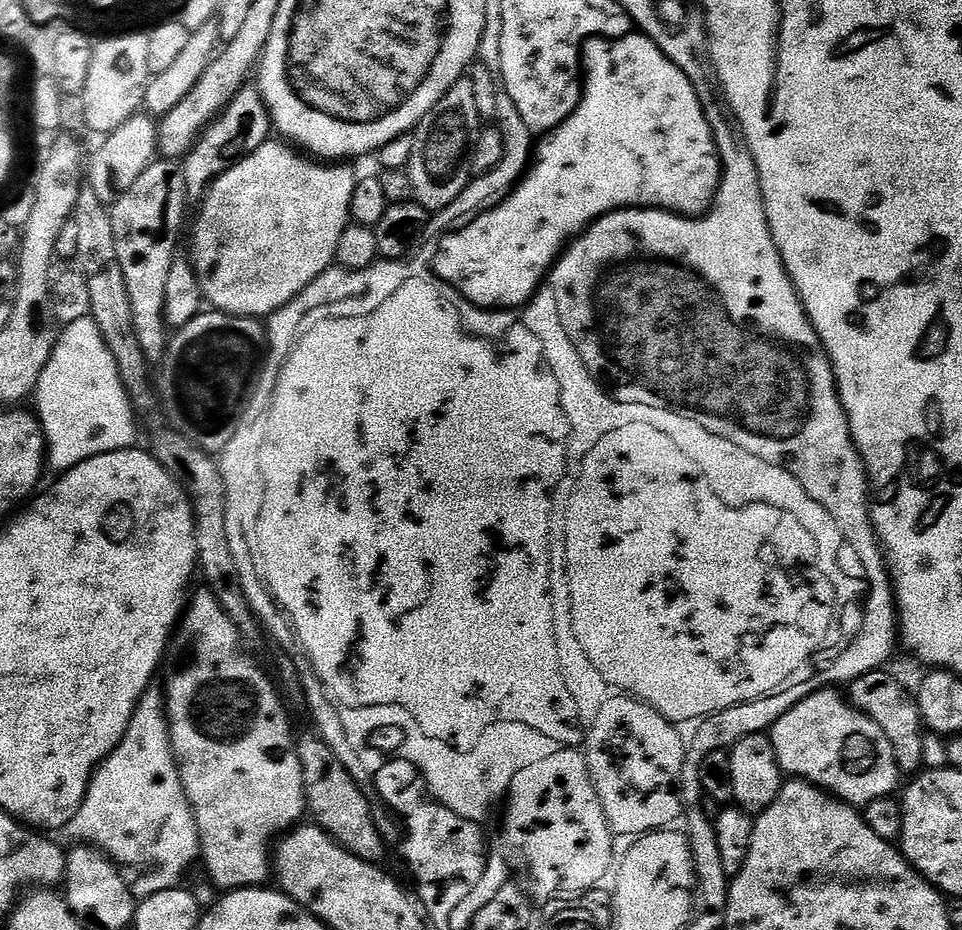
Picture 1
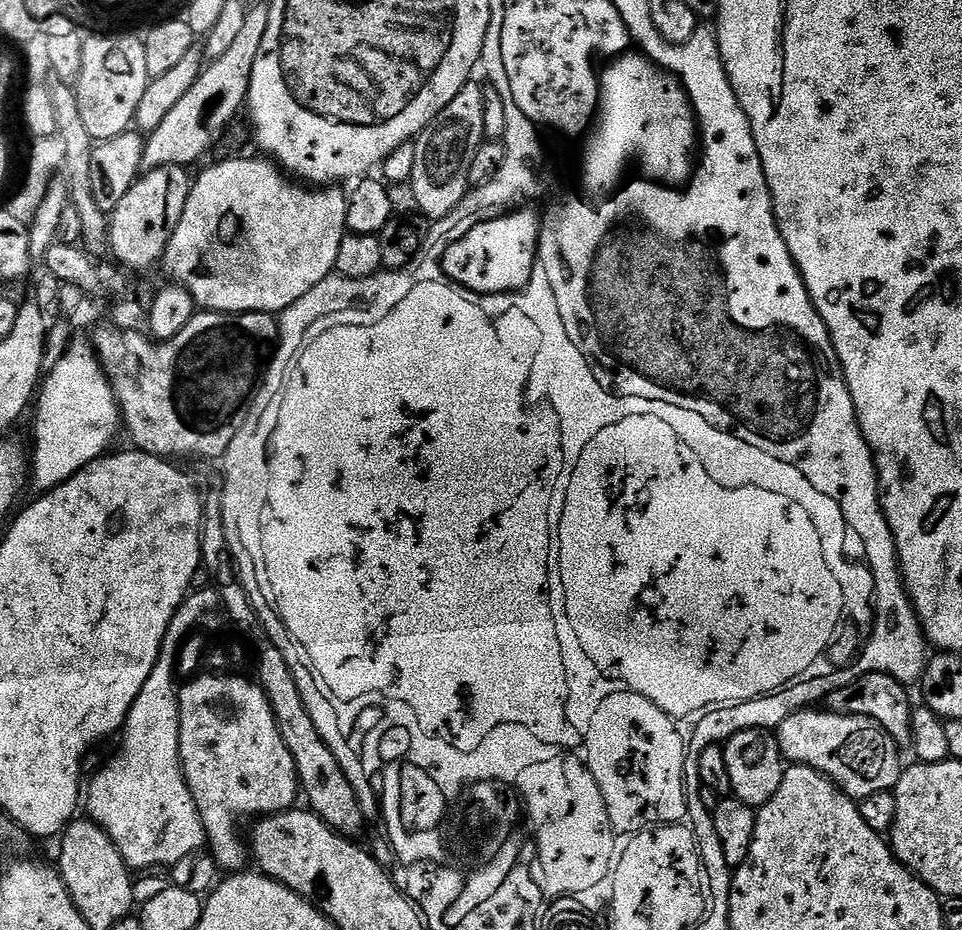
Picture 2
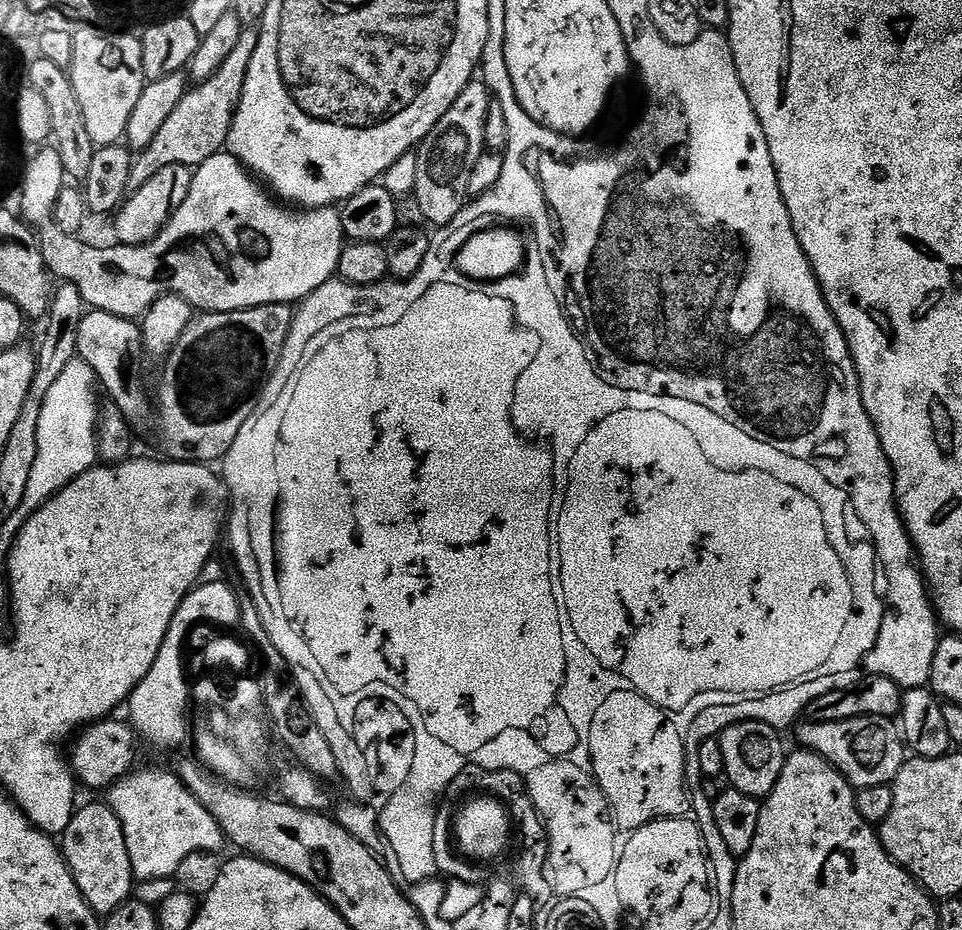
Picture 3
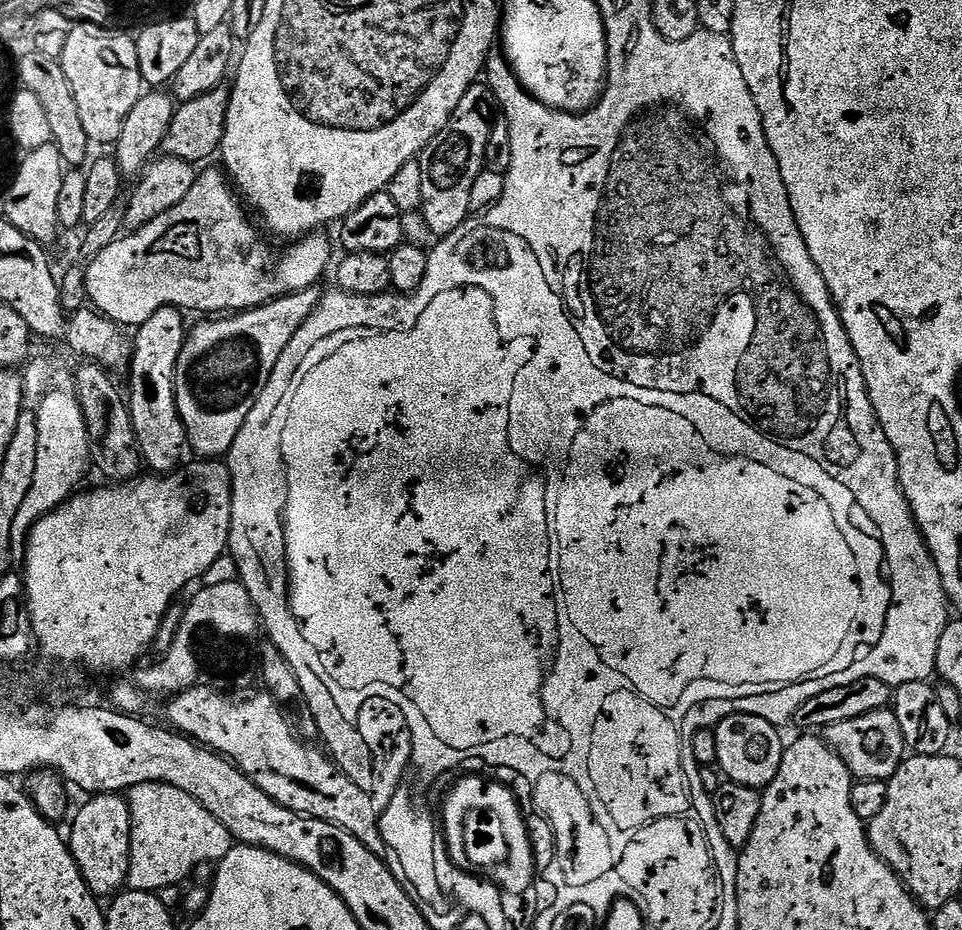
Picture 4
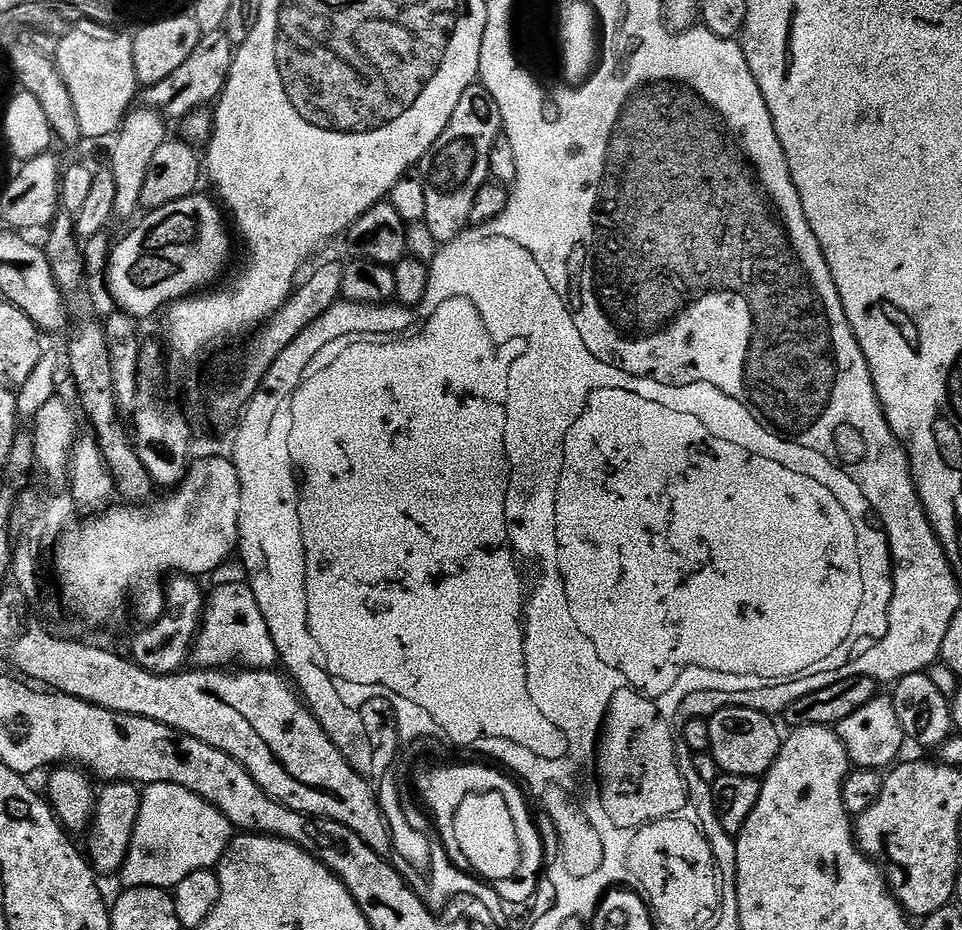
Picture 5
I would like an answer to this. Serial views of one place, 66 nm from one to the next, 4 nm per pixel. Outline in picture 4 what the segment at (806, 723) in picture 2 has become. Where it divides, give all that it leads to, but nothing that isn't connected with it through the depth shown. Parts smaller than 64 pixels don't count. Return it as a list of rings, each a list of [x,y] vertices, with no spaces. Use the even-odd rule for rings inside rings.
[[[892,710],[867,712],[846,722],[834,722],[823,729],[822,739],[846,762],[856,780],[887,781],[905,759],[906,747],[898,718]]]

